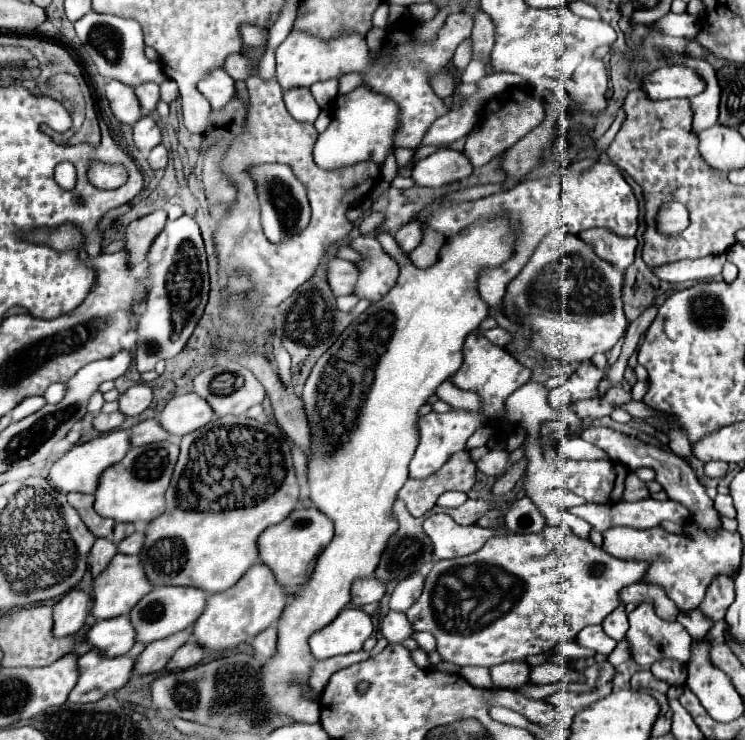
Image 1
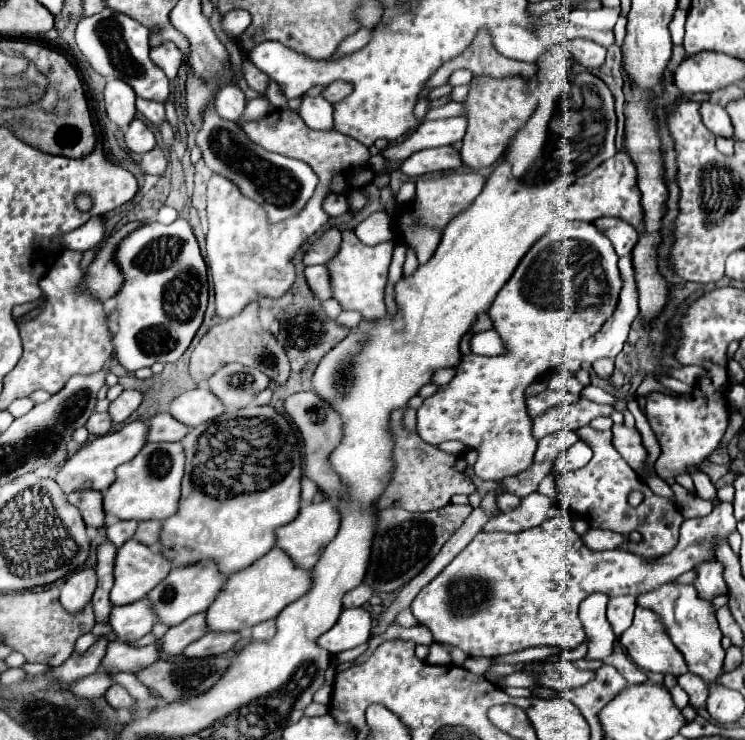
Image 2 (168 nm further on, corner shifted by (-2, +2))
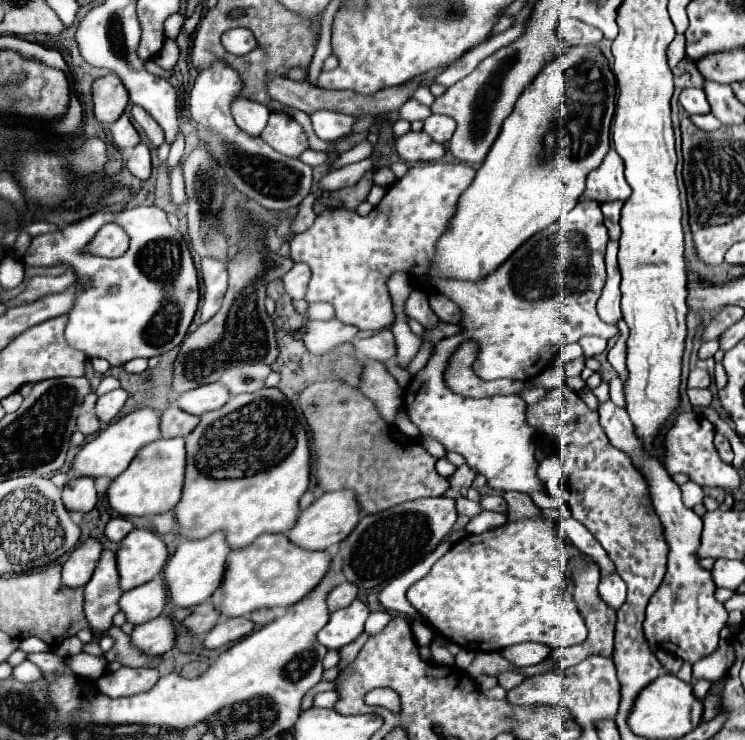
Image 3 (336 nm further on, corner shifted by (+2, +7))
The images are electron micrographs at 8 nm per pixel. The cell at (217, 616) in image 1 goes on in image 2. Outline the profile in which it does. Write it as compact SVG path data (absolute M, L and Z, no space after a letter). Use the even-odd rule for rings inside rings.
M271 548L261 560L241 572L233 572L215 602L207 610L207 626L213 632L239 632L245 626L255 626L259 622L277 618L277 614L303 596L311 588L311 572L295 566L295 562L279 548Z

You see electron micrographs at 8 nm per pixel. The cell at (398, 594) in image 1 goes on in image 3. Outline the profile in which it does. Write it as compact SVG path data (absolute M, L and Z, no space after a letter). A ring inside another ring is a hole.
M369 615L369 619L367 619L367 623L365 623L365 631L369 633L369 635L375 635L375 633L379 633L391 619L393 619L395 615Z

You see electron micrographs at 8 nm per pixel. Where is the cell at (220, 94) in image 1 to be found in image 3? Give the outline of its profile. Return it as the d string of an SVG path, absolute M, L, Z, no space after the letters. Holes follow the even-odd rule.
M235 97L231 101L231 115L235 119L235 123L247 131L249 135L259 135L263 131L263 127L267 125L267 105L255 103L255 101L247 101L247 99L239 99Z

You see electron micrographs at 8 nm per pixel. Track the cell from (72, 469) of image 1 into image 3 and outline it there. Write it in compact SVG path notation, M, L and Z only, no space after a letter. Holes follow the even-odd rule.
M137 409L129 415L113 421L101 433L97 433L95 439L85 443L81 447L81 451L75 455L69 471L65 471L61 475L53 475L51 481L57 487L63 487L67 483L67 479L75 479L75 477L83 477L83 475L93 477L93 479L97 479L97 477L115 479L117 475L121 475L129 467L131 459L135 457L135 453L143 445L147 445L151 441L157 441L159 437L161 437L161 433L159 433L159 413L155 409Z

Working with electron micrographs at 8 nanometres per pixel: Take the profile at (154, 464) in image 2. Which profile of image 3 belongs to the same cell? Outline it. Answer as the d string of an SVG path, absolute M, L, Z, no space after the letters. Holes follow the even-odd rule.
M181 437L175 439L157 439L145 445L131 465L111 481L107 491L109 505L123 517L147 517L157 513L171 511L181 499L183 487L183 473L185 473L185 441Z

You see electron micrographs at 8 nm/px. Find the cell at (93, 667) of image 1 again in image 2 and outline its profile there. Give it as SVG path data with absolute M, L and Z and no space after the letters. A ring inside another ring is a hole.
M111 642L107 648L107 656L103 658L101 666L109 674L115 674L119 670L137 672L137 670L143 670L157 660L161 660L161 650L157 644L129 646L123 642Z

